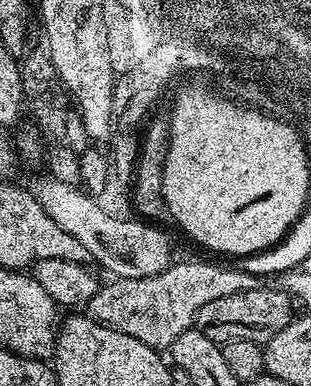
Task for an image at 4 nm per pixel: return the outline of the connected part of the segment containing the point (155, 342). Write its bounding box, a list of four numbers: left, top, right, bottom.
[87,261,262,351]

